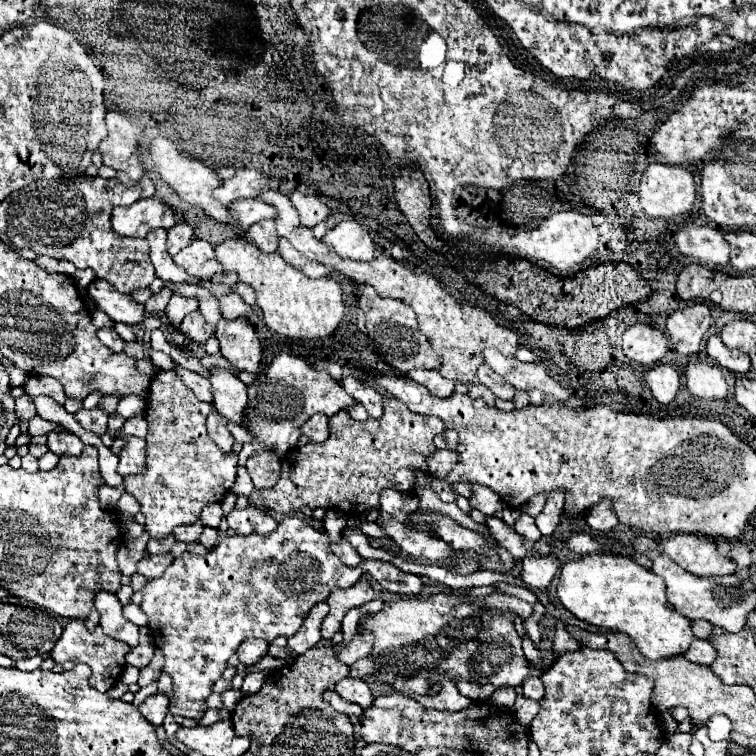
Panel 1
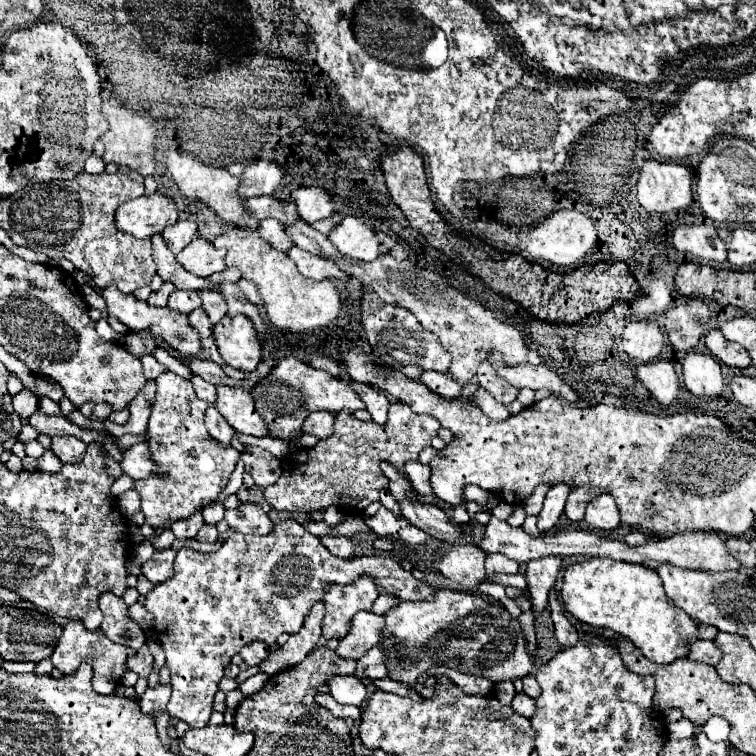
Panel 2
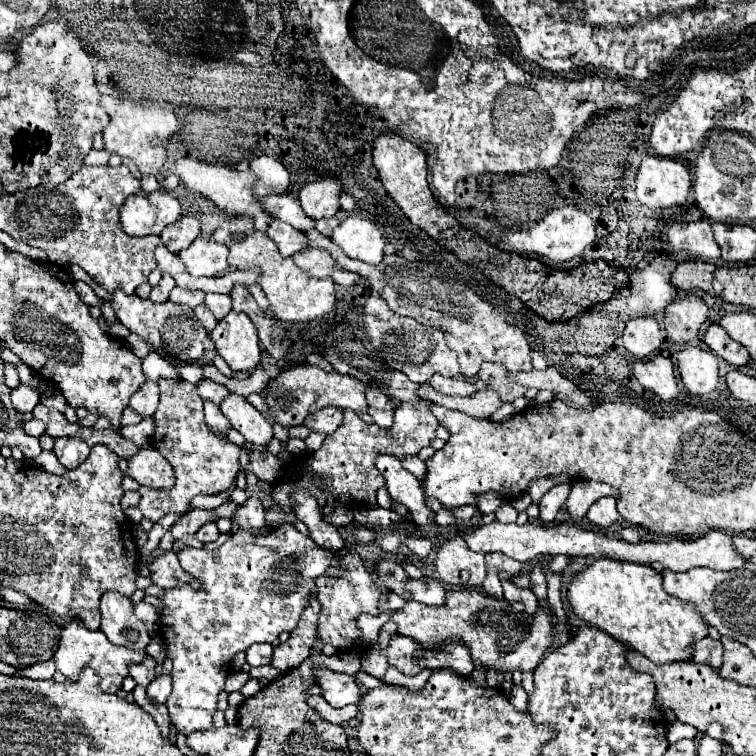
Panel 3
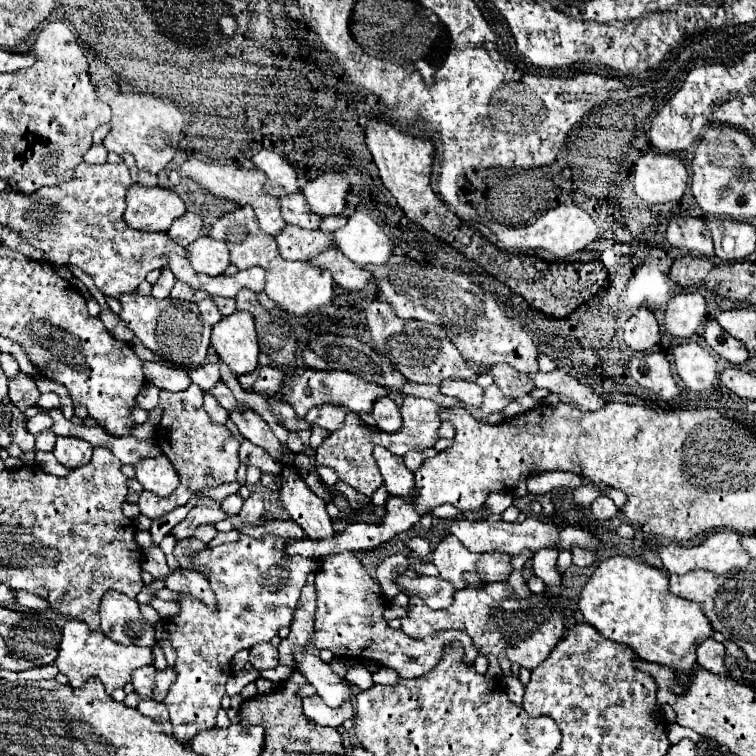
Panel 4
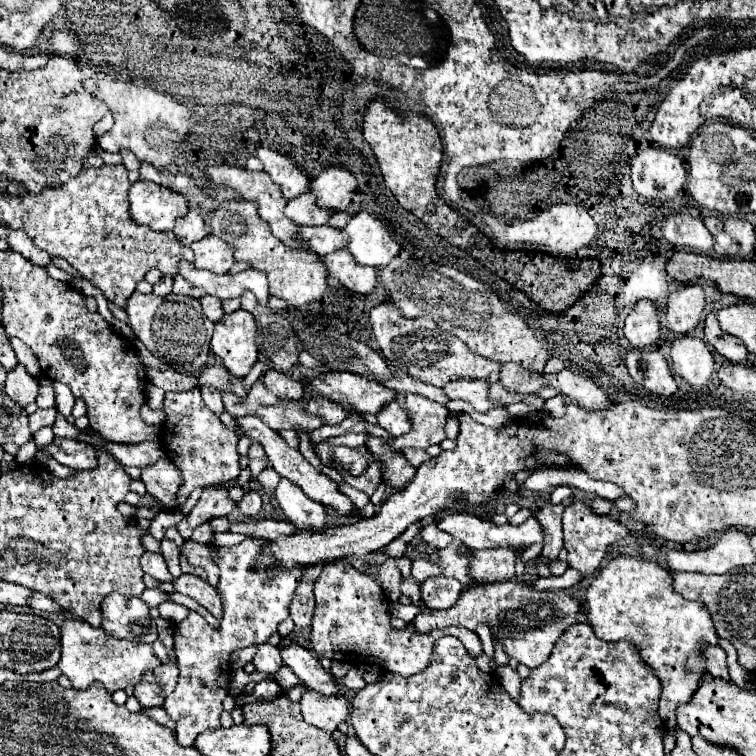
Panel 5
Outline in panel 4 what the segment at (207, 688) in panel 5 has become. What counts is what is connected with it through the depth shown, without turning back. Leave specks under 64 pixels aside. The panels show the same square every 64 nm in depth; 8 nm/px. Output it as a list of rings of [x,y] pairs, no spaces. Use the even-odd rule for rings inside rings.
[[[242,534],[238,542],[228,542],[222,546],[216,546],[216,548],[206,548],[206,550],[194,554],[194,562],[202,568],[200,572],[206,572],[208,582],[218,598],[218,610],[212,612],[196,598],[182,594],[182,600],[178,602],[182,606],[180,616],[170,618],[166,622],[172,646],[176,650],[174,670],[178,674],[178,678],[176,678],[174,686],[170,688],[168,696],[164,698],[164,704],[170,712],[170,722],[174,726],[174,736],[178,742],[188,744],[198,732],[210,730],[216,726],[216,714],[220,710],[220,700],[226,694],[224,686],[232,672],[230,670],[232,656],[244,648],[252,648],[254,644],[270,642],[274,636],[278,636],[278,630],[282,626],[292,624],[292,614],[298,604],[300,590],[306,582],[306,576],[310,572],[318,570],[318,560],[308,560],[308,558],[300,558],[300,556],[288,558],[284,554],[284,542],[286,542],[286,538],[278,538],[278,536],[252,538],[252,536]]]

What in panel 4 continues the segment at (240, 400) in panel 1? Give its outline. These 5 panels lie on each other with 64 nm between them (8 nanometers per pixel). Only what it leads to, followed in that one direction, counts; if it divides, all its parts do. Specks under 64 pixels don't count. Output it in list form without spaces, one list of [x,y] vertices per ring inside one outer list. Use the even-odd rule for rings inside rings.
[[[234,410],[230,412],[230,420],[238,426],[240,434],[250,440],[252,444],[256,446],[262,446],[274,460],[280,460],[284,458],[284,446],[280,444],[280,440],[272,434],[270,426],[256,414],[256,412],[240,412],[240,410]]]

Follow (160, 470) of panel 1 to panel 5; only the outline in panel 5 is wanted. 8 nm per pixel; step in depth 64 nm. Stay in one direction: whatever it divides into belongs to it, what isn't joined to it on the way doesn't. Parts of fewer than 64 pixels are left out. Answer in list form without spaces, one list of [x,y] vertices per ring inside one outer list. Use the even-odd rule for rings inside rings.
[[[200,388],[188,390],[188,392],[166,392],[164,398],[164,410],[166,410],[166,422],[162,424],[160,432],[160,444],[166,452],[166,456],[182,470],[184,474],[184,486],[180,488],[178,502],[184,504],[184,500],[190,496],[194,488],[204,488],[210,484],[222,484],[236,480],[240,474],[240,454],[236,450],[238,434],[230,428],[226,428],[212,412],[208,412],[206,404],[202,402]]]

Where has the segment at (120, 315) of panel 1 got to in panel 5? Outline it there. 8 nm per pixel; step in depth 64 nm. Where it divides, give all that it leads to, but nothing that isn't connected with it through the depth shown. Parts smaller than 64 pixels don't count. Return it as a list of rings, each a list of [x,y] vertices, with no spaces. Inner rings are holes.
[[[134,292],[128,298],[128,324],[134,330],[136,338],[164,364],[172,366],[178,372],[198,376],[206,366],[206,358],[210,352],[210,338],[214,332],[214,322],[210,322],[200,306],[200,300],[190,296],[156,296],[156,294],[140,294]]]

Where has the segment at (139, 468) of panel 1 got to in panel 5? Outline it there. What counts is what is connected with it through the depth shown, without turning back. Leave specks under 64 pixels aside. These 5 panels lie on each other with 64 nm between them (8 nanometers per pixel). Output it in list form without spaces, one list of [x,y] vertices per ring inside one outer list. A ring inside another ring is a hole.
[[[162,456],[156,464],[142,468],[142,482],[146,484],[148,494],[158,498],[164,508],[178,508],[176,496],[180,492],[180,484],[184,484],[184,478],[182,472],[172,464],[172,460]]]

